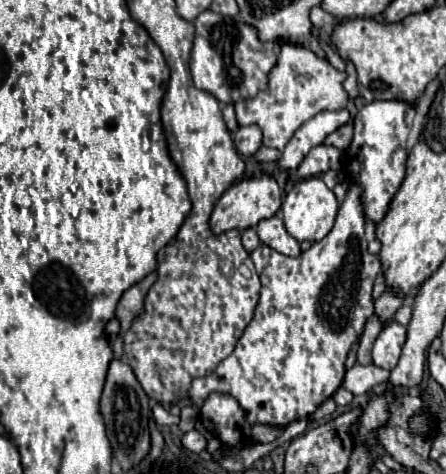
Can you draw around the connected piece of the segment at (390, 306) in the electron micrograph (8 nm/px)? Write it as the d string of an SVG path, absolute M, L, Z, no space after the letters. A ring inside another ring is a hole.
M386 289L386 291L380 295L380 299L374 303L374 313L380 317L380 321L390 323L390 321L394 321L394 315L396 315L396 311L400 309L402 299L404 299L404 297L394 295L390 289Z

